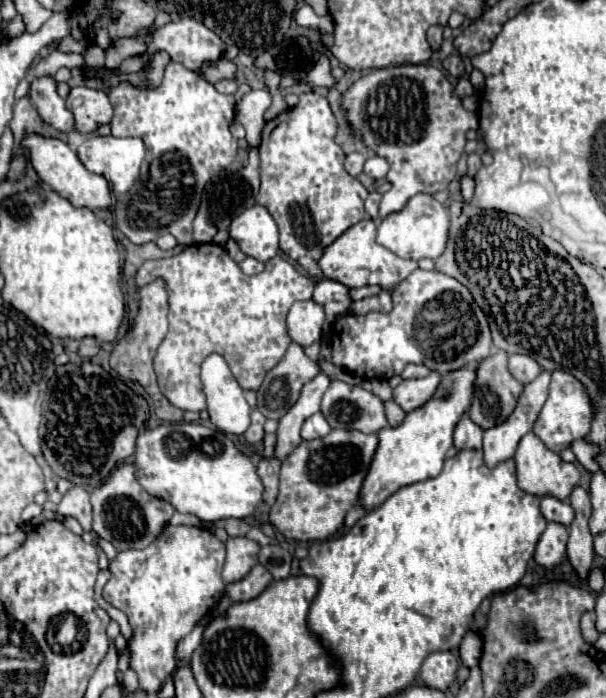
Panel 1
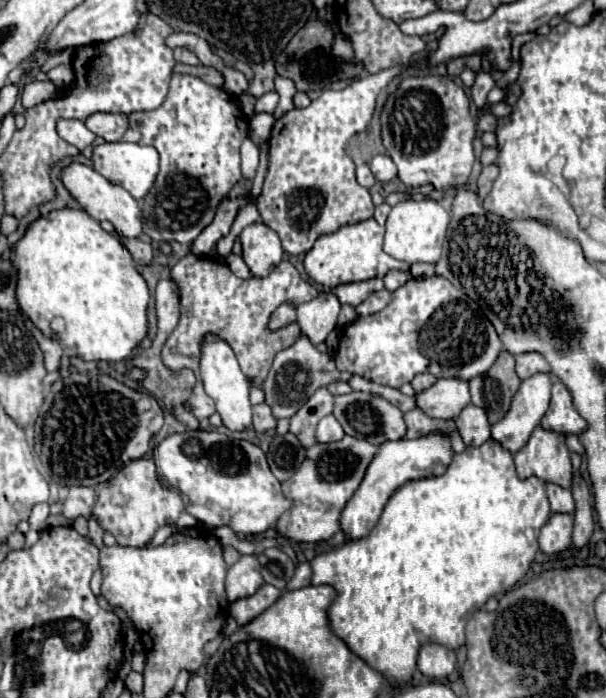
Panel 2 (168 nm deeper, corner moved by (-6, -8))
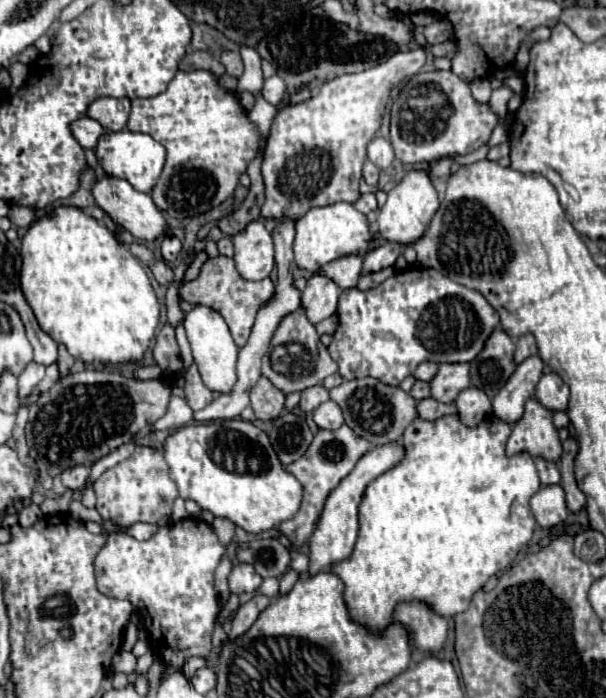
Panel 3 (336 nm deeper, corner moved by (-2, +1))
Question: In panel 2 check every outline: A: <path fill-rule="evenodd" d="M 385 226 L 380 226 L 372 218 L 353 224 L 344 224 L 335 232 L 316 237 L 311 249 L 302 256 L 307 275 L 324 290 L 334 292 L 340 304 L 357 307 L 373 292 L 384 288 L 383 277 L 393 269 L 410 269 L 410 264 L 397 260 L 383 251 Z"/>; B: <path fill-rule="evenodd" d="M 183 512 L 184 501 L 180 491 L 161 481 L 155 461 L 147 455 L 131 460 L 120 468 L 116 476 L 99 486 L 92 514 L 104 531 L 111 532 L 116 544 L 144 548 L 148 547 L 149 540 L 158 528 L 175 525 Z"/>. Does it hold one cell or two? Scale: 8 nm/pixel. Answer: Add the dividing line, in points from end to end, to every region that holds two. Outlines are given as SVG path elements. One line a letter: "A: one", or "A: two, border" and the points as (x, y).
A: two, border (382, 277), (372, 276), (369, 279), (341, 283), (329, 290)
B: one

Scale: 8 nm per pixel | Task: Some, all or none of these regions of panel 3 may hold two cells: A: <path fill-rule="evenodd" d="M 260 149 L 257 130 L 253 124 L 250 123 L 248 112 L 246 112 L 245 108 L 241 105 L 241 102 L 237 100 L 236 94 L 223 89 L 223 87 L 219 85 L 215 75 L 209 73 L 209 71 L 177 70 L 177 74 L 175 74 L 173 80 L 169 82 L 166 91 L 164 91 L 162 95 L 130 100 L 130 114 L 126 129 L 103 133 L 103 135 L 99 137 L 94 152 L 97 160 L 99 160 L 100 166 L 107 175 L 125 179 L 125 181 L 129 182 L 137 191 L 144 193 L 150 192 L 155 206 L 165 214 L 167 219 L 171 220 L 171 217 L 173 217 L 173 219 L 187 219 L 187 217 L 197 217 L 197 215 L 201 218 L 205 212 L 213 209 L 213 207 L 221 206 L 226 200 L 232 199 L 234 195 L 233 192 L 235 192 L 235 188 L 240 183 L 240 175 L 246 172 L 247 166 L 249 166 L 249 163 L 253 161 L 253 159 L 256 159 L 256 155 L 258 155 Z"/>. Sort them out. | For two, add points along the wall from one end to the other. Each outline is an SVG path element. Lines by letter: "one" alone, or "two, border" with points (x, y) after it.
A: two, border (126, 129), (149, 134), (164, 148), (165, 160), (150, 192)

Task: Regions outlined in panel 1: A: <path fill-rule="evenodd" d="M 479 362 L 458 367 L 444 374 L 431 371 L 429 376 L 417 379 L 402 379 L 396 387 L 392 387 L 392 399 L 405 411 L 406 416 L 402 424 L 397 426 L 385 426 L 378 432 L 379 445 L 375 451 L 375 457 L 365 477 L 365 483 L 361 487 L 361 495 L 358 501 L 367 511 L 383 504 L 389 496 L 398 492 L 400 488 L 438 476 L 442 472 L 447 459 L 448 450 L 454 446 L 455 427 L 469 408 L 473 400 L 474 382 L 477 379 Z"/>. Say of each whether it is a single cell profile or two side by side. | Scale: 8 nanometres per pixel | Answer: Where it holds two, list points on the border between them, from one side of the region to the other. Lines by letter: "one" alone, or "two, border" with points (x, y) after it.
A: two, border (440, 374), (440, 380), (430, 398), (406, 413)

